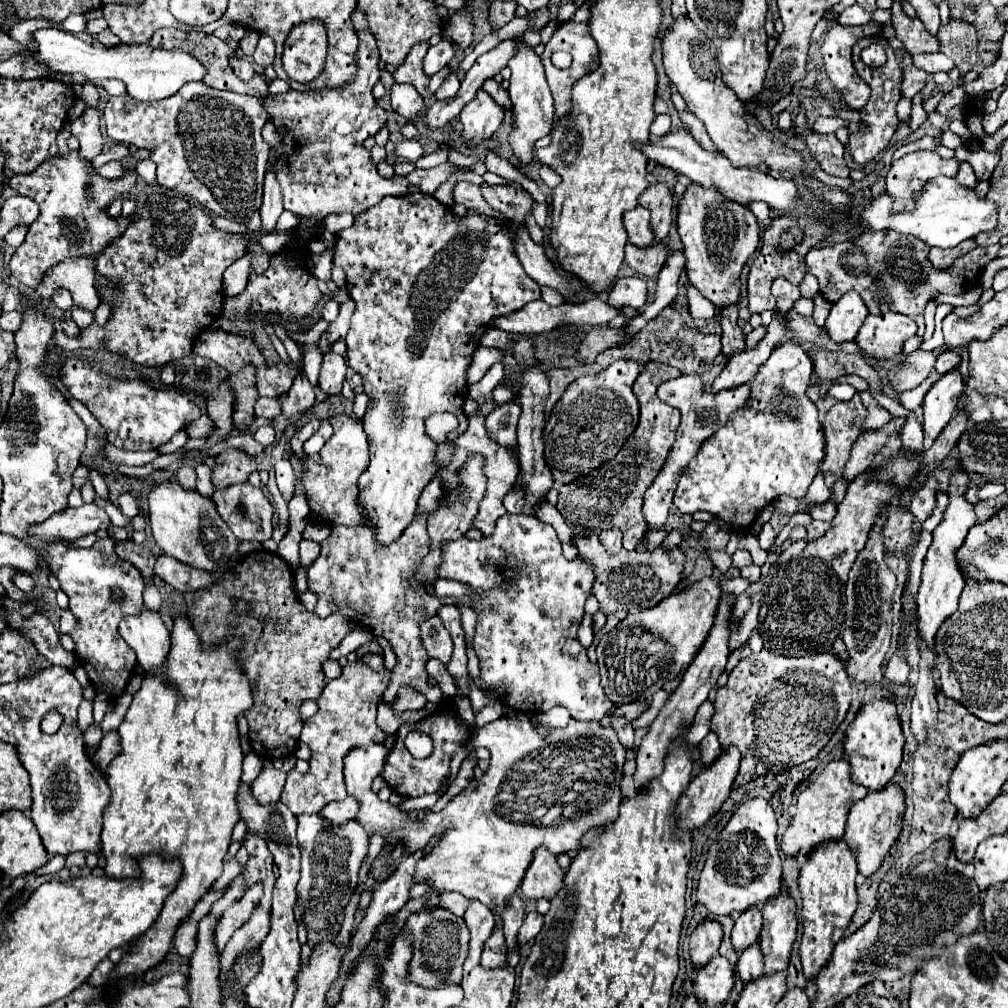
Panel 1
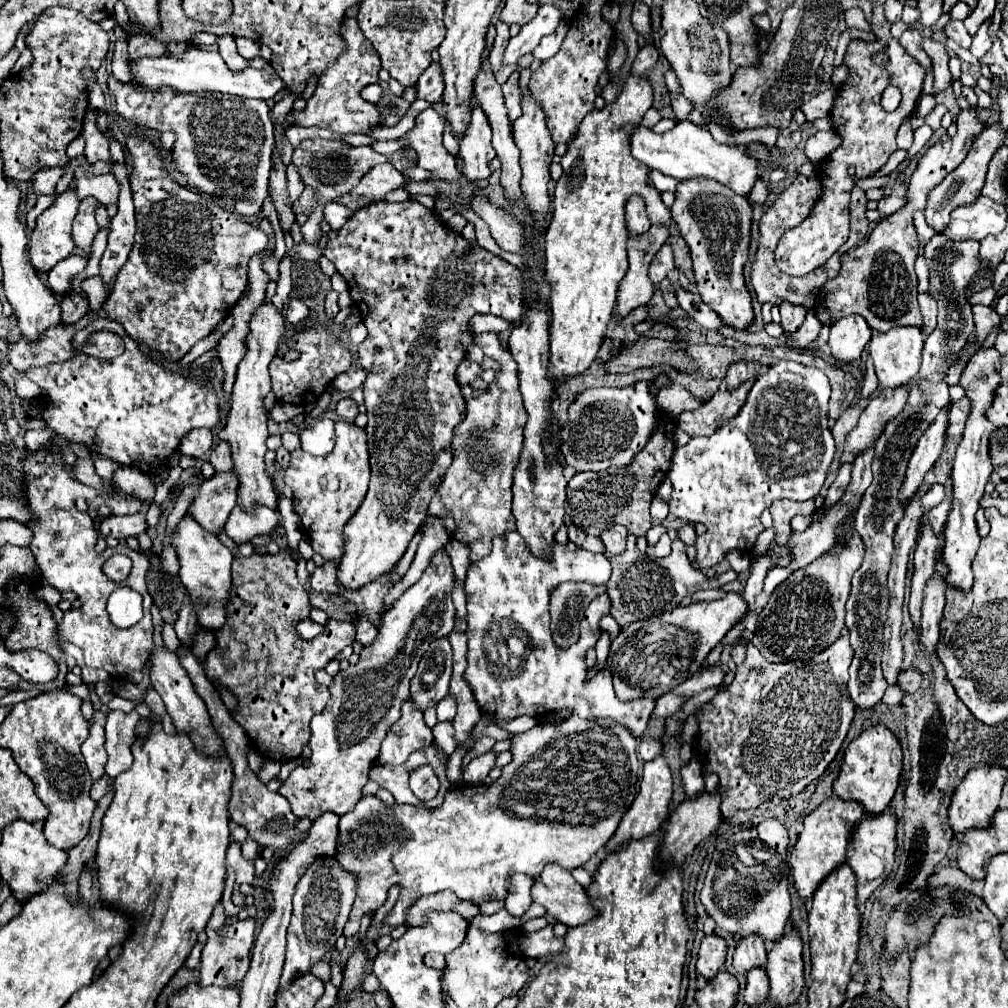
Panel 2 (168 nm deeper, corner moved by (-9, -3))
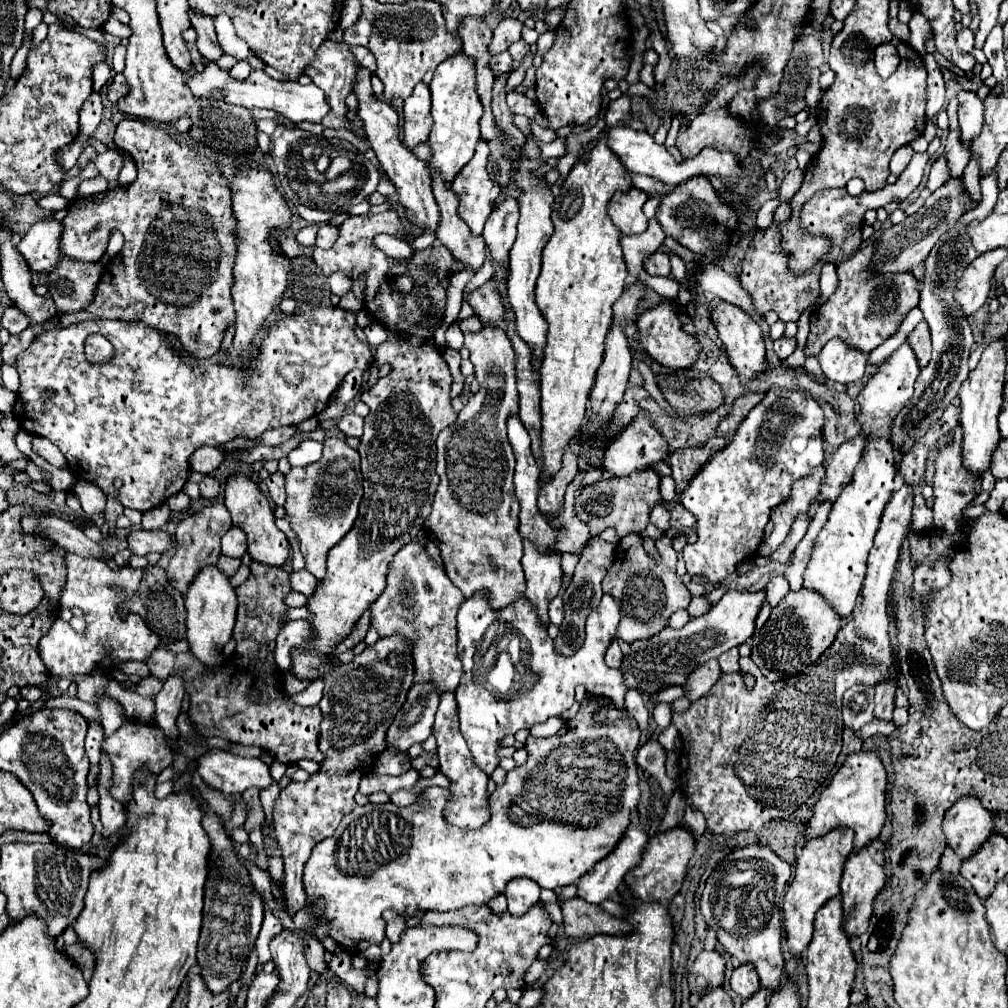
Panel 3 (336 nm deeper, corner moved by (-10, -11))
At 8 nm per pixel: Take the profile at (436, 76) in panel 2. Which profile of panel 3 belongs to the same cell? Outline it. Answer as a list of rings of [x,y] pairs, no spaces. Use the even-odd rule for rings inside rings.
[[[416,84],[414,92],[404,100],[404,138],[402,144],[412,150],[414,146],[422,144],[432,128],[430,116],[430,102],[428,102],[428,86]]]

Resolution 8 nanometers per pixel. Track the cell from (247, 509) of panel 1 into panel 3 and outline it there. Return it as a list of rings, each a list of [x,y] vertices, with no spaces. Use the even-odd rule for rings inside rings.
[[[232,526],[222,538],[222,554],[230,558],[242,558],[246,554],[246,548],[248,548],[248,542],[246,542],[244,530]]]

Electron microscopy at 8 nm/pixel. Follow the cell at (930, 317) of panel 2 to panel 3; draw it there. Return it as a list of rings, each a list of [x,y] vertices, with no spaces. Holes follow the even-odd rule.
[[[922,320],[914,332],[908,336],[908,344],[912,346],[916,358],[918,358],[918,364],[920,368],[924,368],[928,362],[930,362],[930,350],[932,350],[932,344],[930,344],[930,334],[928,334],[928,324]]]

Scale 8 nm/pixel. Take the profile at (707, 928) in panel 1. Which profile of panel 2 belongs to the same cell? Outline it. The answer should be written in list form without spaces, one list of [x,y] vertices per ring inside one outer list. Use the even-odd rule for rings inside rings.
[[[717,932],[705,936],[699,946],[699,956],[697,956],[697,972],[711,980],[725,964],[725,954],[727,954],[727,940],[719,936]]]

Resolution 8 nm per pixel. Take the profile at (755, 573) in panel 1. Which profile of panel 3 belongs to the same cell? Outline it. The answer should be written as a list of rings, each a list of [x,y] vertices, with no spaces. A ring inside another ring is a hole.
[[[716,660],[704,662],[702,666],[698,666],[694,670],[694,674],[682,684],[684,688],[684,698],[688,698],[690,702],[696,702],[700,696],[704,696],[720,678],[720,666]]]

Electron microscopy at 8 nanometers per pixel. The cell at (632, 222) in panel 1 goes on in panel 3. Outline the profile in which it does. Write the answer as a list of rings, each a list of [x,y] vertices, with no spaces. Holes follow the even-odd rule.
[[[630,188],[628,192],[616,192],[608,202],[608,216],[622,234],[642,234],[648,228],[648,218],[642,212],[646,200],[648,196],[642,190]]]

